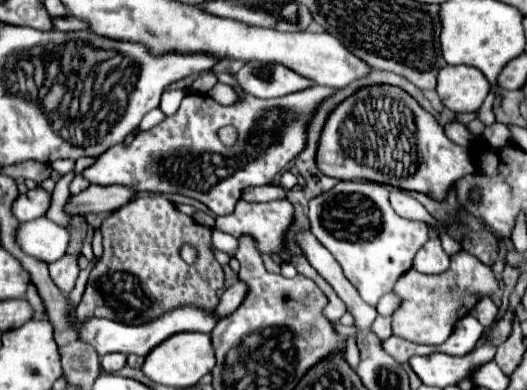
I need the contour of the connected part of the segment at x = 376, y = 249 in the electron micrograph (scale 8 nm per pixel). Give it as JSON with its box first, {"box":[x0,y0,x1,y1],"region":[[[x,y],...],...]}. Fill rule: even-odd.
{"box":[309,180,429,306],"region":[[[341,180],[329,192],[309,202],[309,220],[313,236],[341,264],[347,280],[359,290],[363,302],[375,306],[381,296],[393,290],[393,284],[403,276],[417,254],[429,240],[425,222],[407,220],[389,204],[389,186],[367,180]]]}

